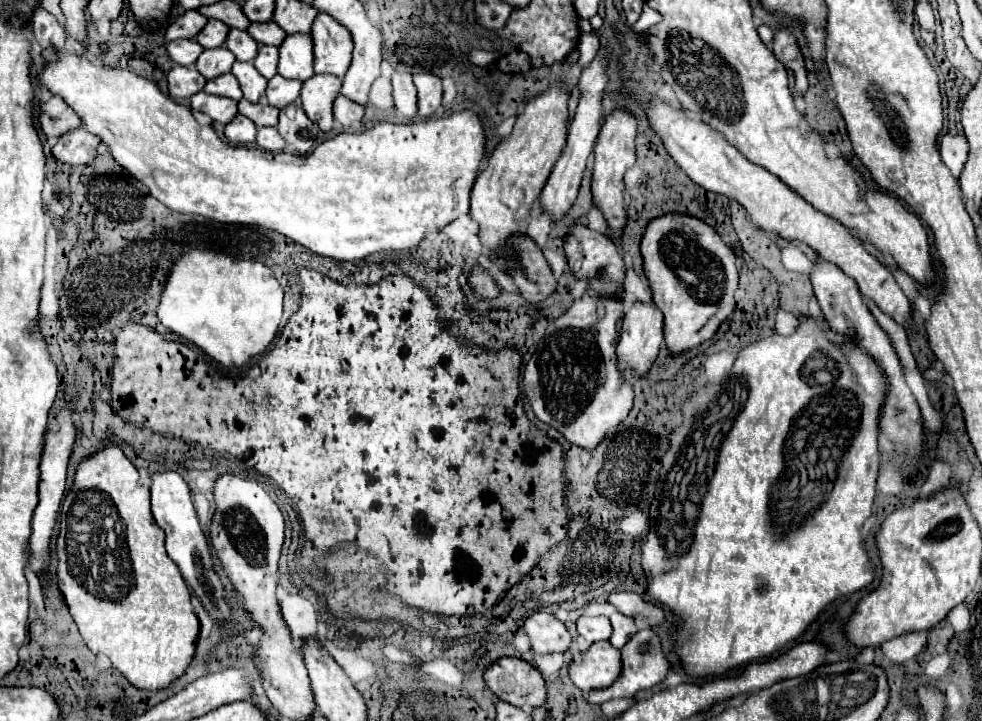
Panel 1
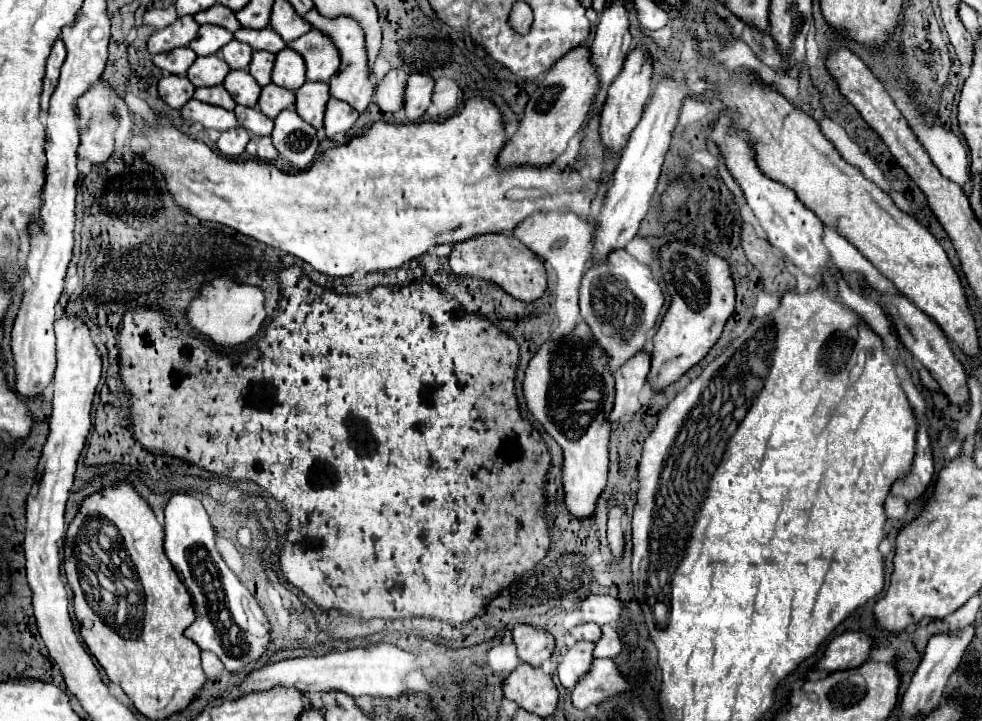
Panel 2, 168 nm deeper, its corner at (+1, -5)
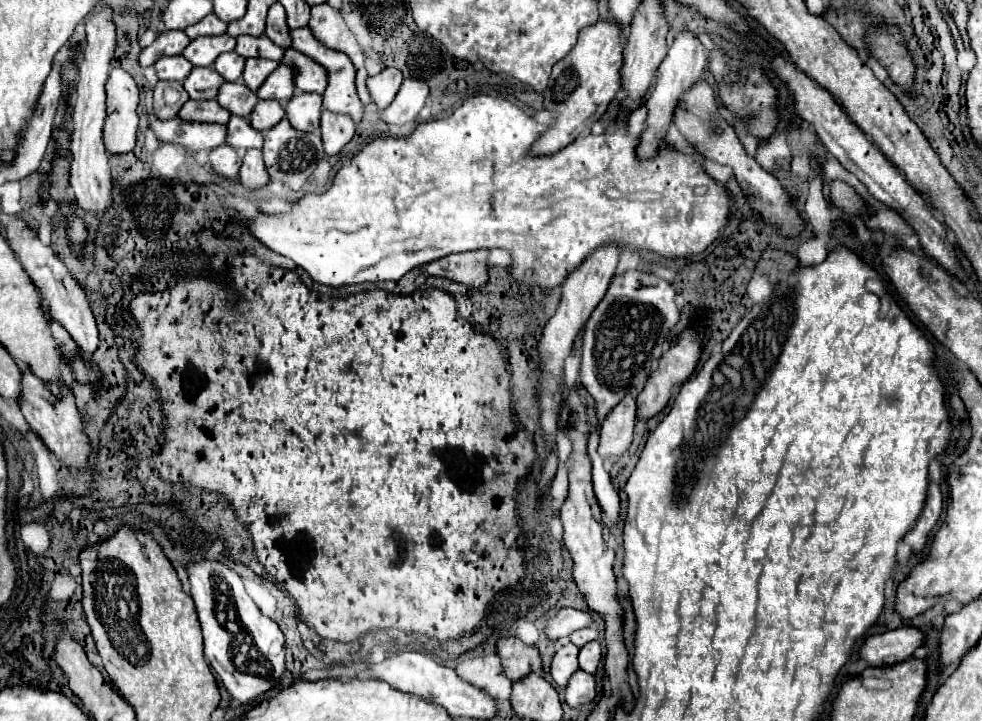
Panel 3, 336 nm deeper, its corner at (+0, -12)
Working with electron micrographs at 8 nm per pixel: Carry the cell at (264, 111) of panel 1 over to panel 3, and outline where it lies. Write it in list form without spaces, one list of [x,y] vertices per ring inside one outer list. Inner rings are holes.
[[[231,117],[227,123],[227,145],[237,149],[239,153],[247,149],[263,147],[263,133],[255,131],[245,117]]]

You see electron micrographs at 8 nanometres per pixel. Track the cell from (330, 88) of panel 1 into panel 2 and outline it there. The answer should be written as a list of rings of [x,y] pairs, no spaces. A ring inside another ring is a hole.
[[[306,82],[296,92],[296,112],[316,130],[324,128],[324,110],[330,100],[326,82]]]

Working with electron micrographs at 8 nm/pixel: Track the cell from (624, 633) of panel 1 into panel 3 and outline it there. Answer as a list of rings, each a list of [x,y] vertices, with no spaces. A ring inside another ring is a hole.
[[[591,641],[589,645],[581,647],[581,653],[579,653],[579,667],[585,671],[585,673],[595,673],[599,663],[601,663],[601,657],[603,657],[603,647],[599,641]]]

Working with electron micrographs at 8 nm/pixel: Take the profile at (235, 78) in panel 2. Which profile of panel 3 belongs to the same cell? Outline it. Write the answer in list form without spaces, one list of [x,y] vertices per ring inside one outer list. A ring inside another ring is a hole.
[[[235,81],[235,83],[223,83],[221,85],[217,101],[221,107],[229,109],[231,115],[249,117],[249,113],[253,111],[253,107],[257,103],[257,95],[251,89],[247,89],[243,83]]]

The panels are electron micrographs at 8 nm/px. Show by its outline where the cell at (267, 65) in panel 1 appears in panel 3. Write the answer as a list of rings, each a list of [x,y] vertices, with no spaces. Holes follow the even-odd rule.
[[[247,59],[245,61],[245,69],[243,69],[243,75],[241,75],[241,81],[251,89],[251,91],[257,91],[263,81],[277,69],[279,63],[275,61],[269,61],[269,59]]]

